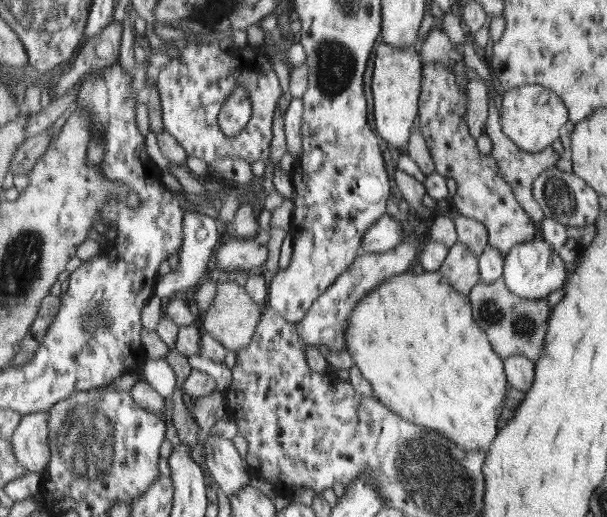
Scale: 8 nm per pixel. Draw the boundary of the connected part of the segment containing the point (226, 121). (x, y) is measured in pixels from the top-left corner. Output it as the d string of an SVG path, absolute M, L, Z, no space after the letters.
M238 86L221 107L218 119L220 130L231 137L238 135L251 121L251 110L250 92Z

